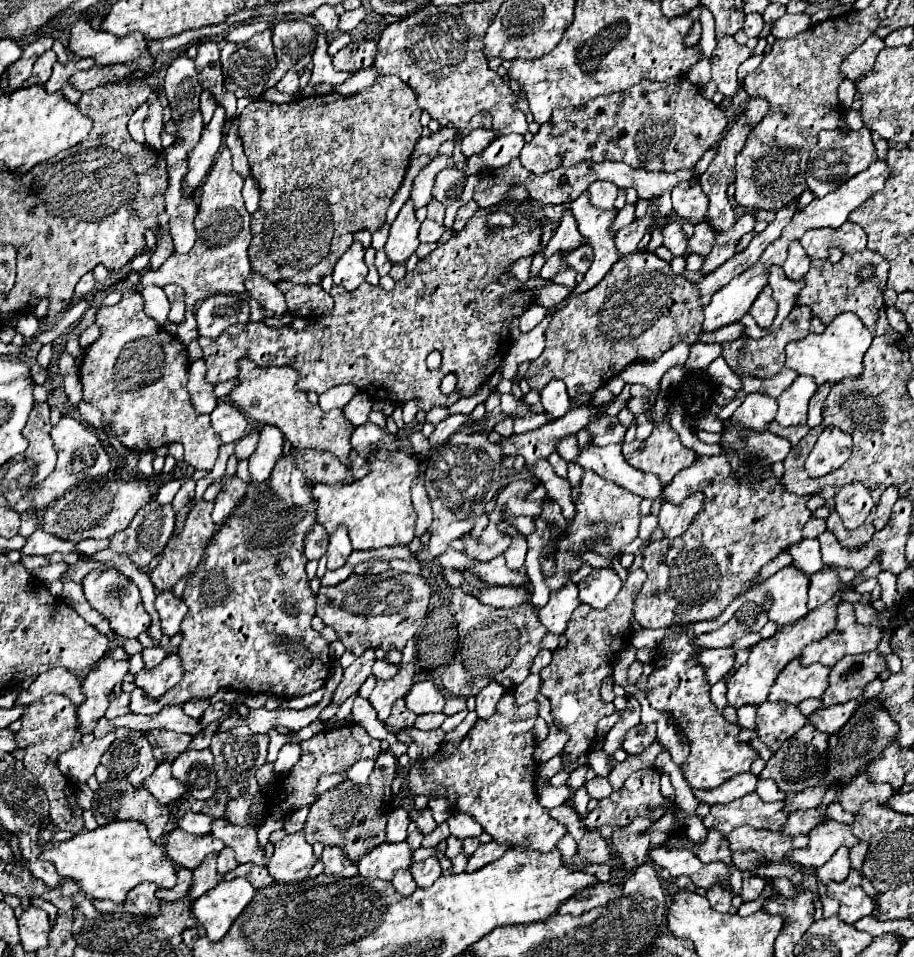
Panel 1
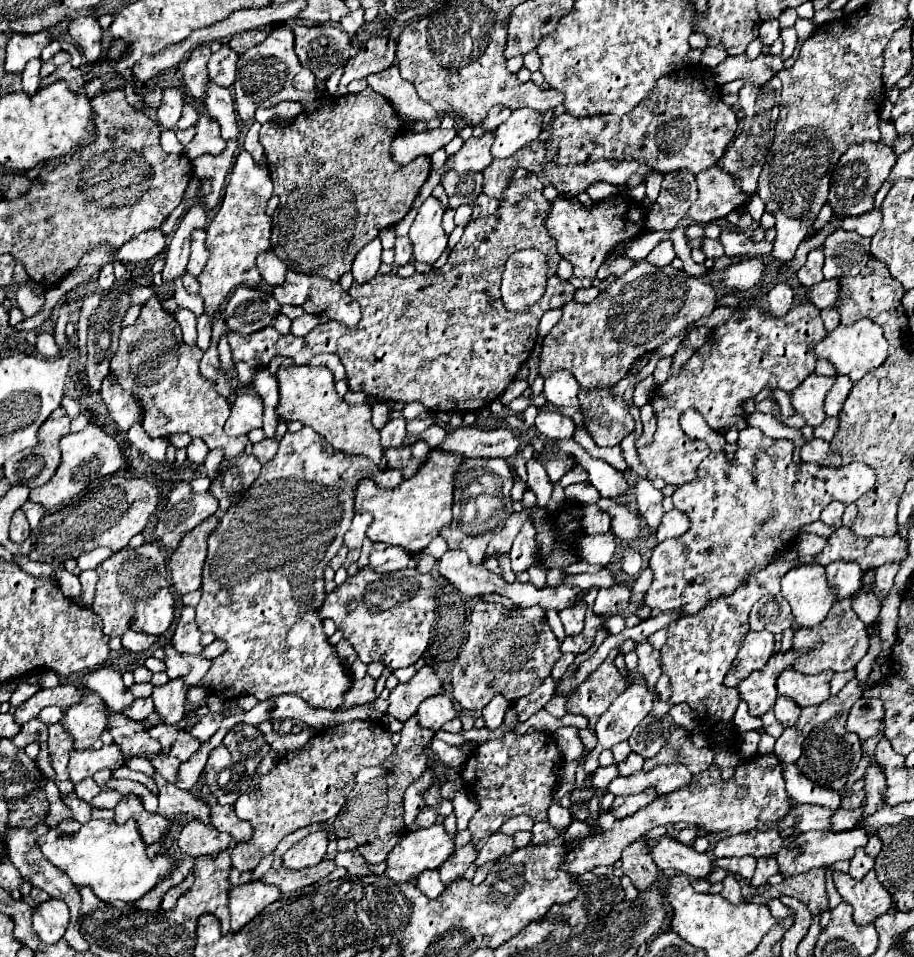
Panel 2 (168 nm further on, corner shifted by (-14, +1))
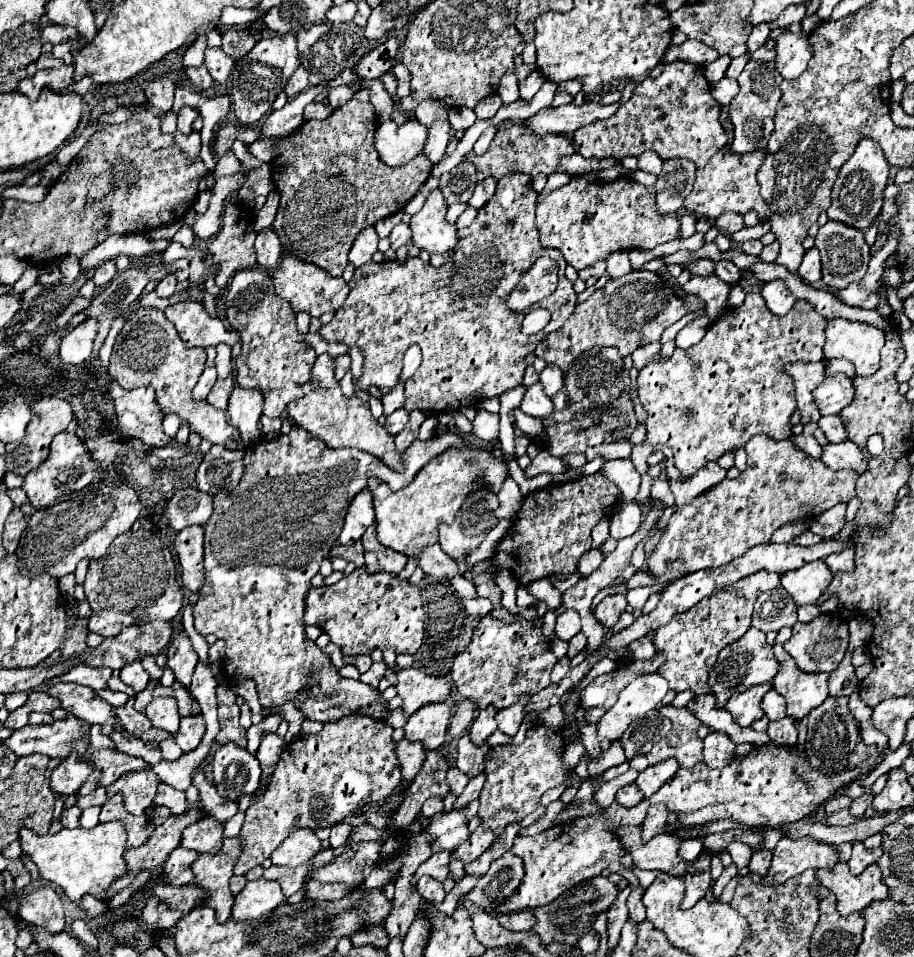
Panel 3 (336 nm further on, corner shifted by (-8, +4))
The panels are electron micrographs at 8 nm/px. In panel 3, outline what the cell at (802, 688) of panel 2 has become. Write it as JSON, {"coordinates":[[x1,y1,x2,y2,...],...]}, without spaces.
{"coordinates":[[774,644,773,653,781,664,779,674,773,680,773,688,787,700,787,716,803,718,813,708,825,702,829,674,807,674,797,668,793,658,785,652,783,645]]}

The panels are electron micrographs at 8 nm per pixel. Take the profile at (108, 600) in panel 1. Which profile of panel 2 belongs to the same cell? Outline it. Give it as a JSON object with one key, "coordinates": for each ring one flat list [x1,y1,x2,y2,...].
{"coordinates":[[145,541,137,549,125,547,97,567,99,581,91,609,101,617,103,631,111,637,121,637,125,629,147,635,161,635,169,629,173,621,175,601,169,591,171,581,167,571,167,557,153,555,151,549,159,549,159,545]]}

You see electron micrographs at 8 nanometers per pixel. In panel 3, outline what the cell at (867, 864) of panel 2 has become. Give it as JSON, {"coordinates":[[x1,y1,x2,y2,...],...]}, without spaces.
{"coordinates":[[861,842,853,844,853,854,851,854,851,860,849,860,849,868,853,874,861,874,869,864,877,862,881,858,883,850,881,848,875,848,875,850,867,850]]}

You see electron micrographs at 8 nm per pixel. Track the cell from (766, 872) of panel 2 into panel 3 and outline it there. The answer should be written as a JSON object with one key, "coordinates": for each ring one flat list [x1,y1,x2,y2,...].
{"coordinates":[[757,850,753,856,751,856,751,864,749,864,749,870,759,874,759,876,765,876,767,870,769,870,769,864,771,864,771,858,773,854,769,850]]}

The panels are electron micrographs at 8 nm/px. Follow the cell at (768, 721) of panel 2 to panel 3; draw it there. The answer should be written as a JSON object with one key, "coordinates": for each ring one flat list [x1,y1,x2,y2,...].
{"coordinates":[[785,716,783,720,777,720,777,722,769,722,767,734,771,742,777,746,795,746,797,744,797,728,791,716]]}

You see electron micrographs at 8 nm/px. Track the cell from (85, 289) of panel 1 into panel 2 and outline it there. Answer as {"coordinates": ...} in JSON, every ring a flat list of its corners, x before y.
{"coordinates":[[105,265,101,271,99,271,99,277,97,277,97,285,103,289,103,291,109,291,111,285,115,281,115,275,113,275,113,265]]}

